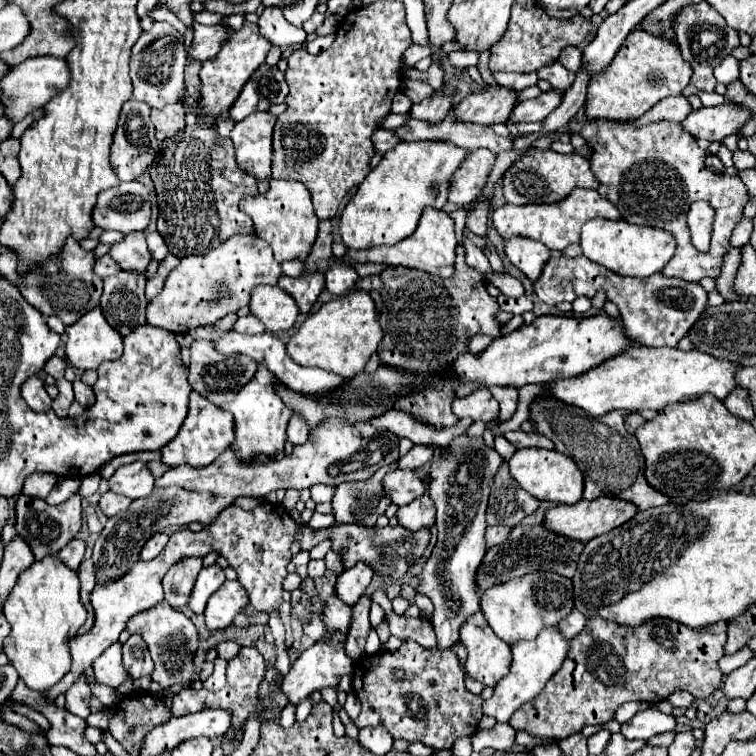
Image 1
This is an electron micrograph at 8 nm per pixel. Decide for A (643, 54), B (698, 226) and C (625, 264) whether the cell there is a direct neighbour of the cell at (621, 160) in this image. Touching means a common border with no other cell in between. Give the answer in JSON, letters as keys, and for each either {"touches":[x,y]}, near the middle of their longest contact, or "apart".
{"A":{"touches":[604,117]},"B":{"touches":[711,230]},"C":{"touches":[656,227]}}

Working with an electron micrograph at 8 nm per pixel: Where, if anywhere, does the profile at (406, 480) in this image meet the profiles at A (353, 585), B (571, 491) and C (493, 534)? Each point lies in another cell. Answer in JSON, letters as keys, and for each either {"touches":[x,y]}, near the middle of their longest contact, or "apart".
{"A":"apart","B":"apart","C":"apart"}

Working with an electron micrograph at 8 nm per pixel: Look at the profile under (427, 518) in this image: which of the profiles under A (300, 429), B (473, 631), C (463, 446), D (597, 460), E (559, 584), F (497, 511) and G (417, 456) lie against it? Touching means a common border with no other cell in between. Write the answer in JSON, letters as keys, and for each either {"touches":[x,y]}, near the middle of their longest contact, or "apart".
{"A":"apart","B":"apart","C":{"touches":[434,505]},"D":"apart","E":"apart","F":"apart","G":"apart"}

